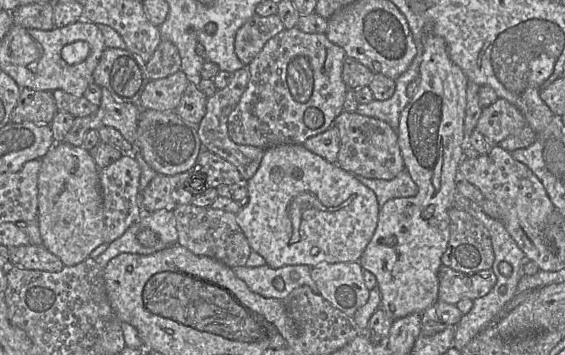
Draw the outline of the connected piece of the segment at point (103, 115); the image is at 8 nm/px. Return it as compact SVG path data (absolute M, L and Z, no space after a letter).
M102 88L101 102L97 111L88 116L75 118L64 141L74 146L82 146L88 130L110 126L117 129L133 145L140 112L139 105L117 101L107 89Z

